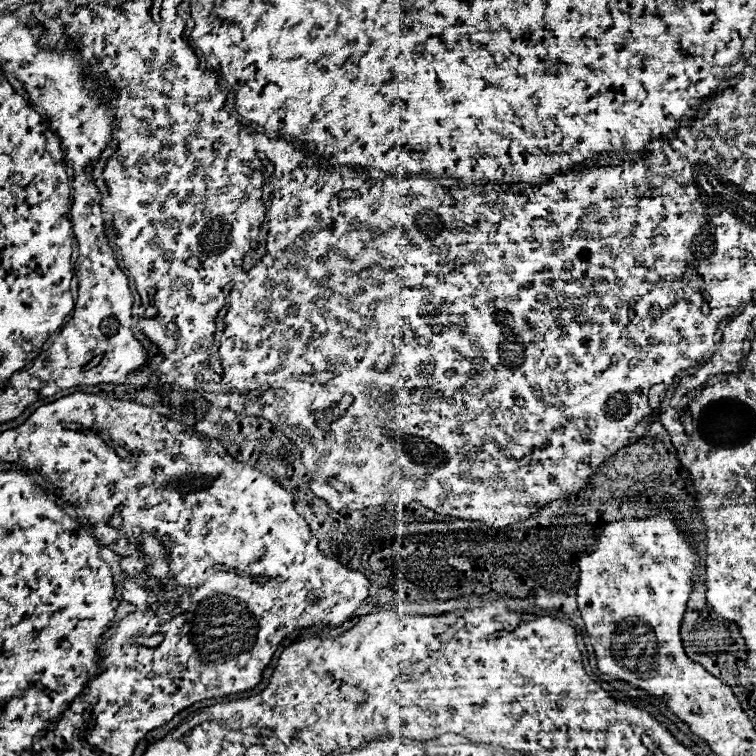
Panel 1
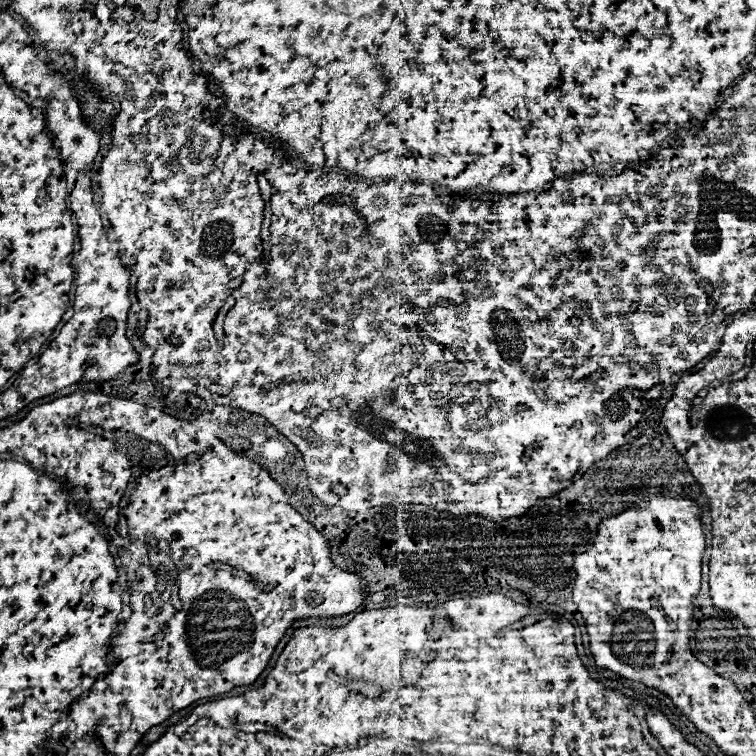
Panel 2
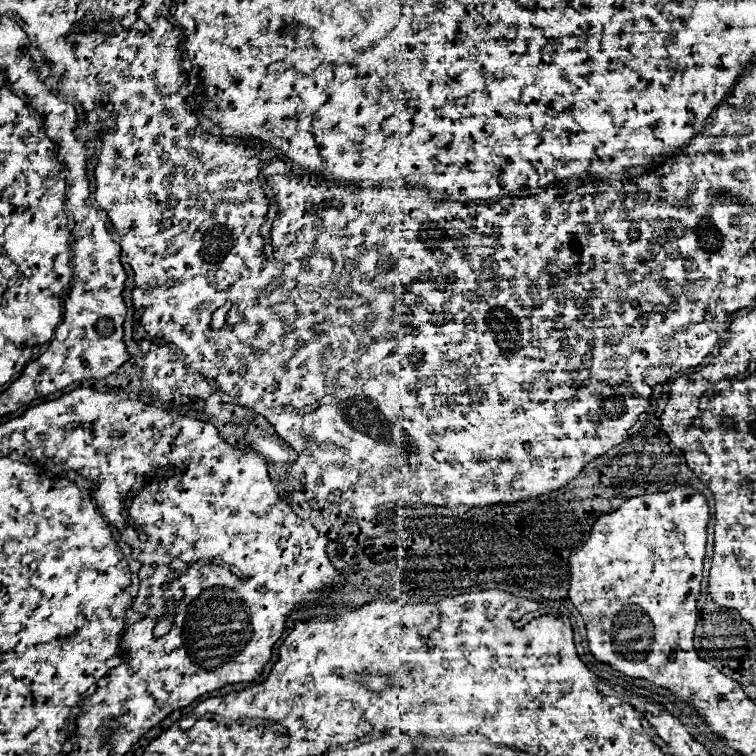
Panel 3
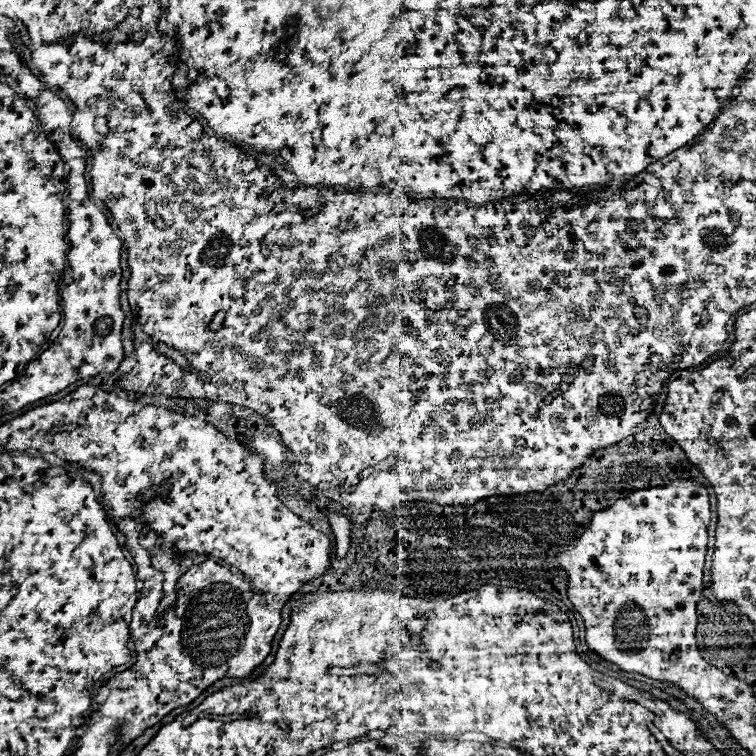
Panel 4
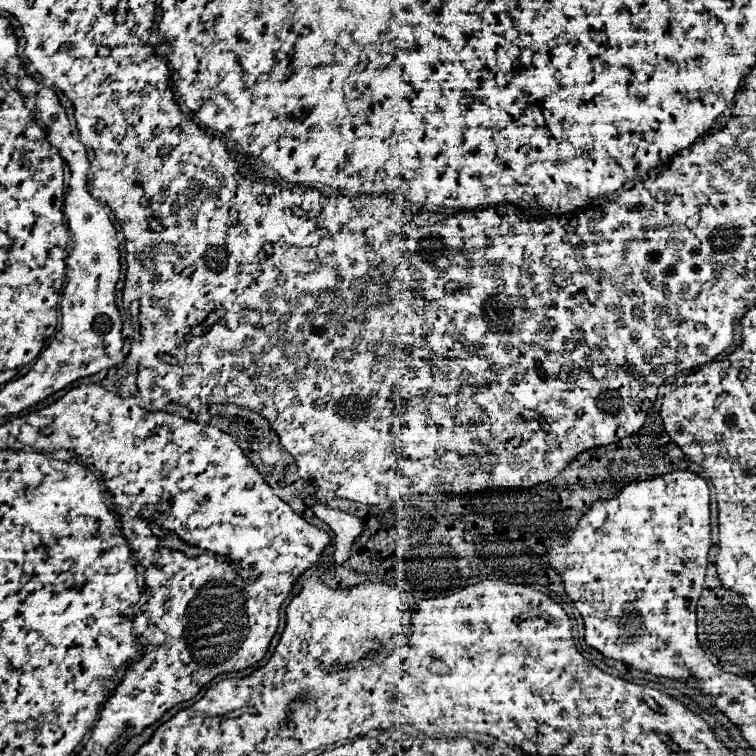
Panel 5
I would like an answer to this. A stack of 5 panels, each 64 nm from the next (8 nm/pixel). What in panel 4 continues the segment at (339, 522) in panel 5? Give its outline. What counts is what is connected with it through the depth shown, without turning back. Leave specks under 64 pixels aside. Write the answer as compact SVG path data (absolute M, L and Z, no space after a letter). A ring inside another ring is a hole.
M328 514L328 520L332 524L332 532L336 534L336 556L344 558L350 546L350 532L352 532L352 522L344 516L338 514Z

